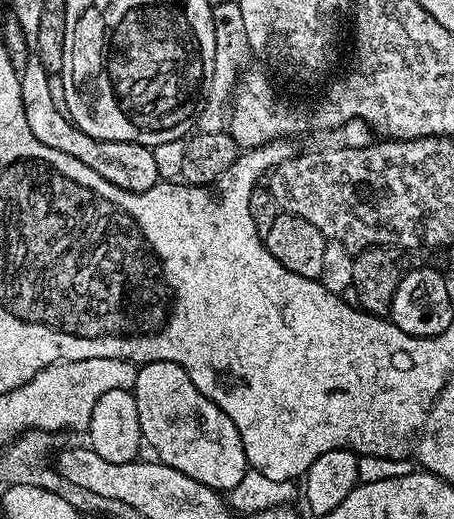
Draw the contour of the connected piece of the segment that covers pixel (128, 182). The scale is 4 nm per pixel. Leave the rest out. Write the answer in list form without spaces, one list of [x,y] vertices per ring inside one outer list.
[[[36,55],[30,56],[27,71],[20,74],[20,79],[27,127],[31,127],[31,135],[35,135],[39,143],[43,143],[46,147],[55,147],[55,151],[63,151],[63,155],[71,155],[71,159],[79,159],[79,163],[87,163],[91,171],[103,175],[103,179],[115,183],[115,187],[120,189],[138,193],[159,184],[161,181],[159,167],[155,167],[155,155],[150,146],[130,141],[100,141],[78,129],[69,120],[59,108],[54,82],[53,85],[49,82],[52,81],[50,73],[46,71]]]

